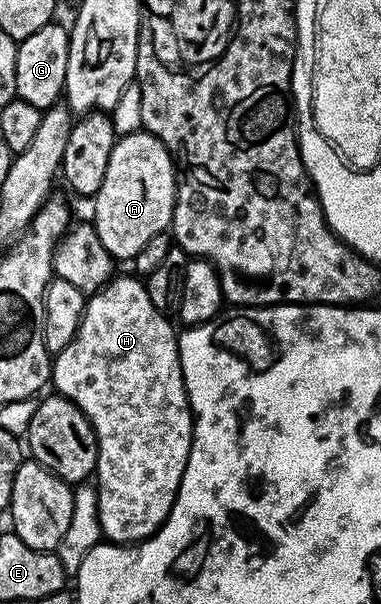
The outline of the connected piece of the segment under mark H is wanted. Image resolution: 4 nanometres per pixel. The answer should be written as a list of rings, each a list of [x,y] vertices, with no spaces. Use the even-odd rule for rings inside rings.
[[[131,273],[121,275],[112,278],[106,287],[96,291],[94,295],[88,298],[87,307],[83,310],[83,320],[73,337],[73,341],[69,341],[69,345],[65,345],[65,349],[61,349],[54,356],[51,364],[50,382],[53,384],[53,387],[55,383],[54,390],[58,394],[64,395],[69,401],[73,401],[78,405],[81,413],[87,415],[87,419],[95,430],[95,440],[97,441],[99,456],[97,457],[93,483],[95,486],[95,496],[97,497],[99,530],[102,538],[113,543],[130,545],[140,543],[141,540],[154,535],[173,509],[175,498],[181,485],[181,477],[185,473],[185,465],[189,461],[189,453],[191,452],[191,424],[193,416],[191,413],[191,402],[187,400],[187,390],[185,389],[185,381],[181,373],[181,365],[179,364],[177,331],[176,328],[171,328],[172,320],[160,313],[153,305],[153,301],[149,301],[149,293],[142,278],[136,277]]]

